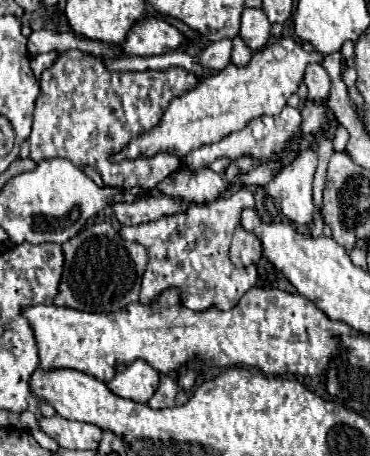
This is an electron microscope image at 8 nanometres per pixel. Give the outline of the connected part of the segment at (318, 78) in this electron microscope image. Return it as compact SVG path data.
M307 64L305 84L309 88L309 100L325 100L329 96L329 76L321 64Z

